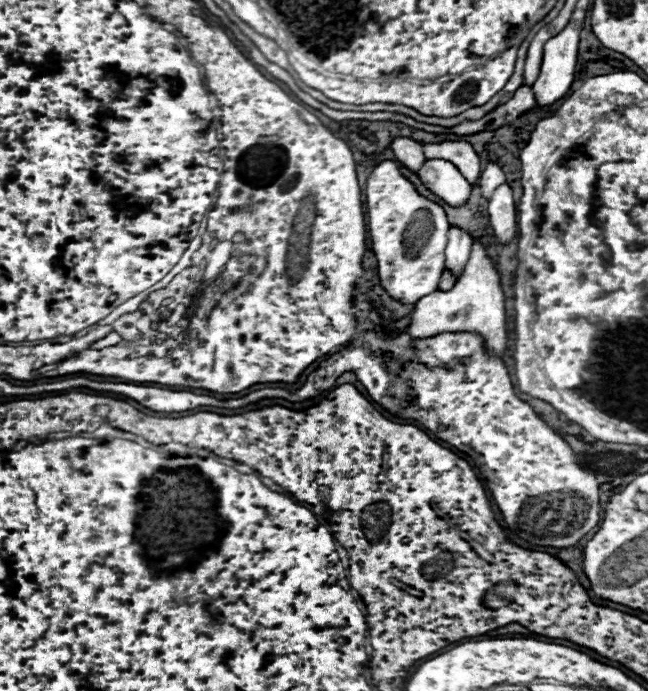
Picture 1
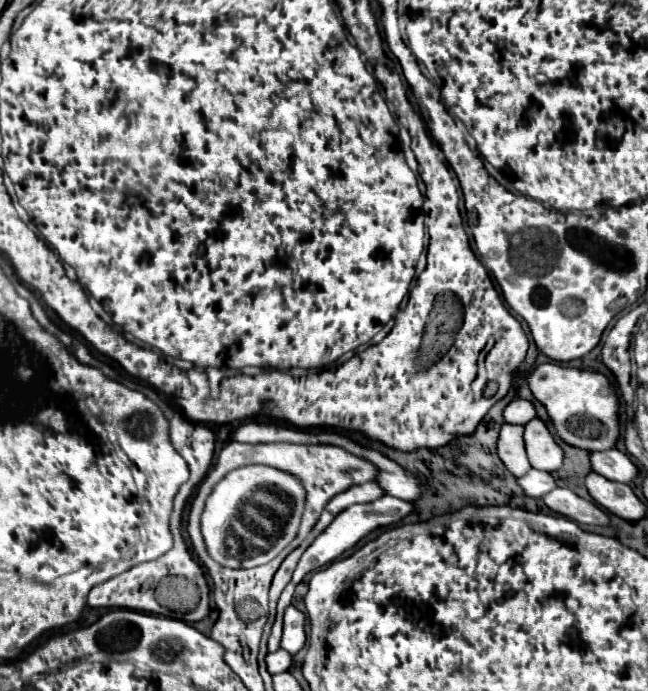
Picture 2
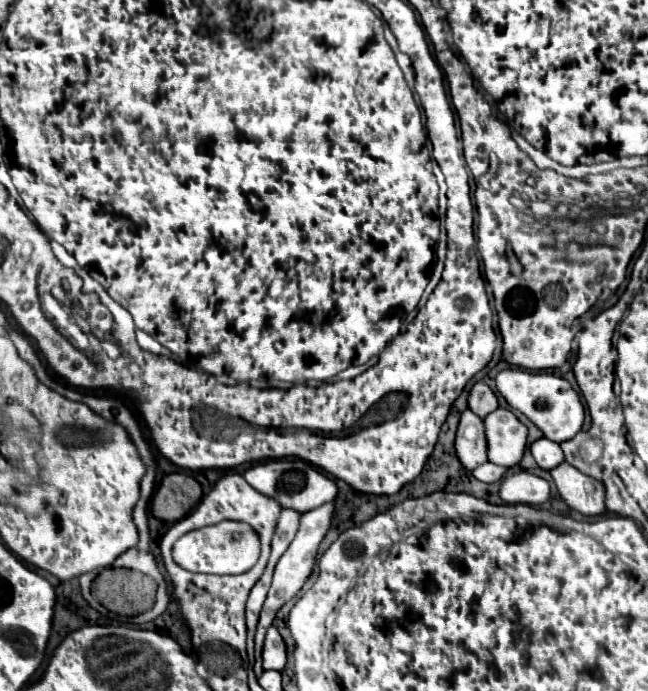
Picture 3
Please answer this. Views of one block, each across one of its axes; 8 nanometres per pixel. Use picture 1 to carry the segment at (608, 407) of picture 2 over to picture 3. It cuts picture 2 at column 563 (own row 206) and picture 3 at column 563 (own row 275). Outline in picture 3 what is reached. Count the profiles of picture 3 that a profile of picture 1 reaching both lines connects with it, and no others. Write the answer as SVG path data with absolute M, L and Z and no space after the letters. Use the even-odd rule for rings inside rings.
M508 368L496 376L496 390L506 398L512 408L520 410L530 422L534 422L542 430L542 434L552 442L560 444L572 440L582 428L584 406L580 402L578 392L564 378L544 372L532 374L522 368Z

